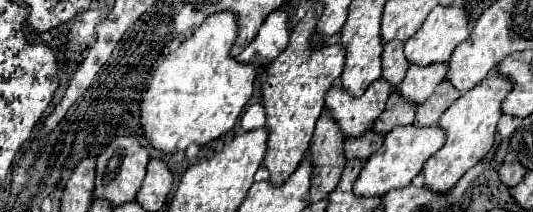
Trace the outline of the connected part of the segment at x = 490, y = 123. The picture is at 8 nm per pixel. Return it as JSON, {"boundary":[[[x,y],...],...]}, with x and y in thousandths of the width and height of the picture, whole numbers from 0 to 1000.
{"boundary":[[[923,349],[908,368],[889,425],[878,425],[867,443],[826,557],[822,594],[837,623],[837,670],[833,689],[807,736],[807,755],[792,792],[795,830],[795,877],[807,877],[811,906],[837,915],[844,887],[856,877],[856,858],[901,755],[912,745],[919,698],[927,689],[927,642],[931,642],[931,585],[942,547],[938,491],[946,453],[953,453],[961,387],[949,377],[949,358]]]}

